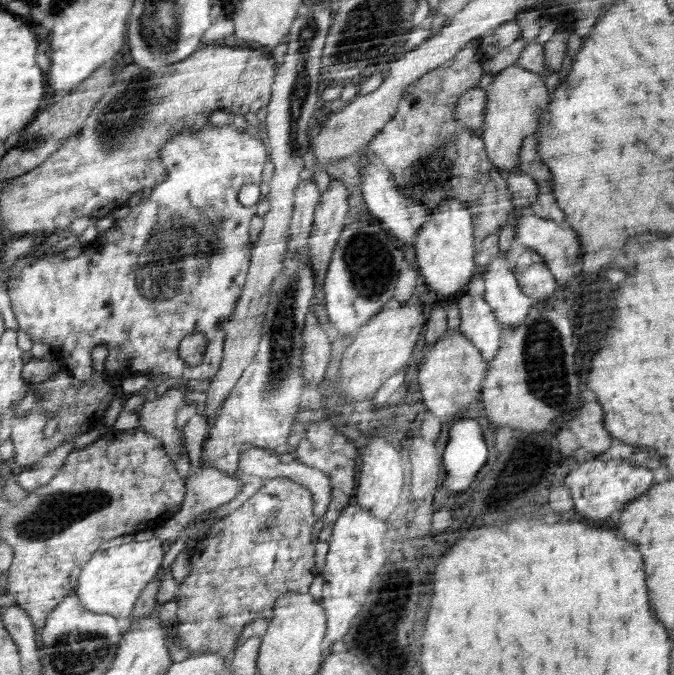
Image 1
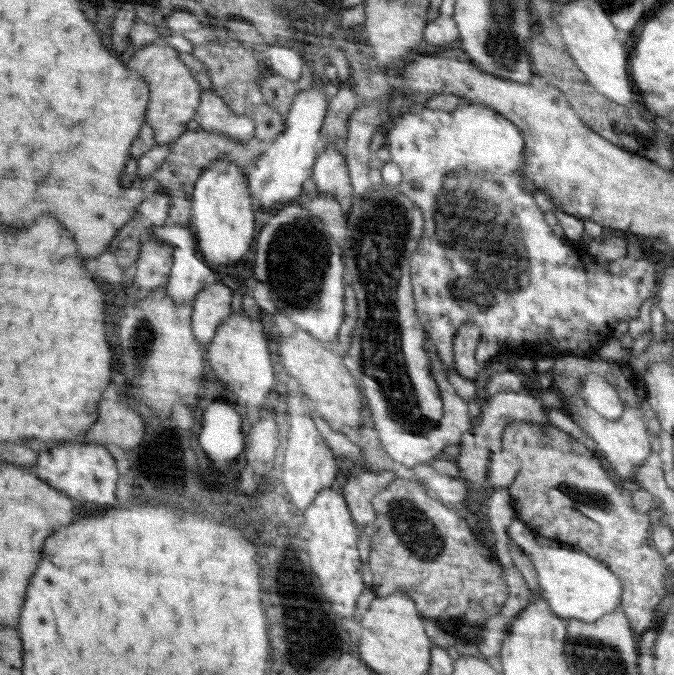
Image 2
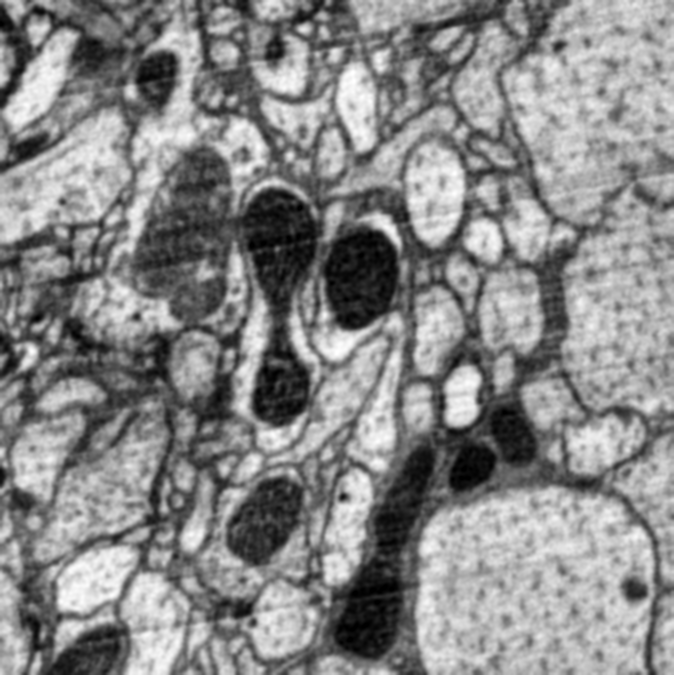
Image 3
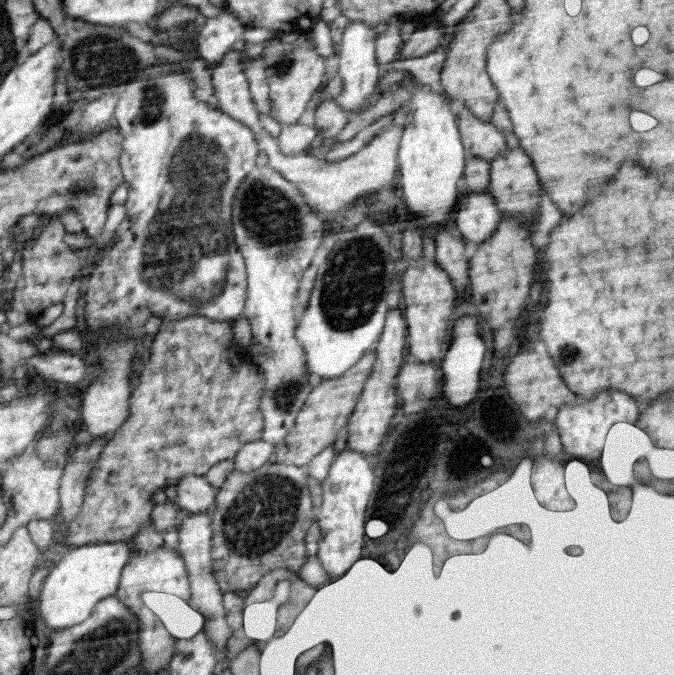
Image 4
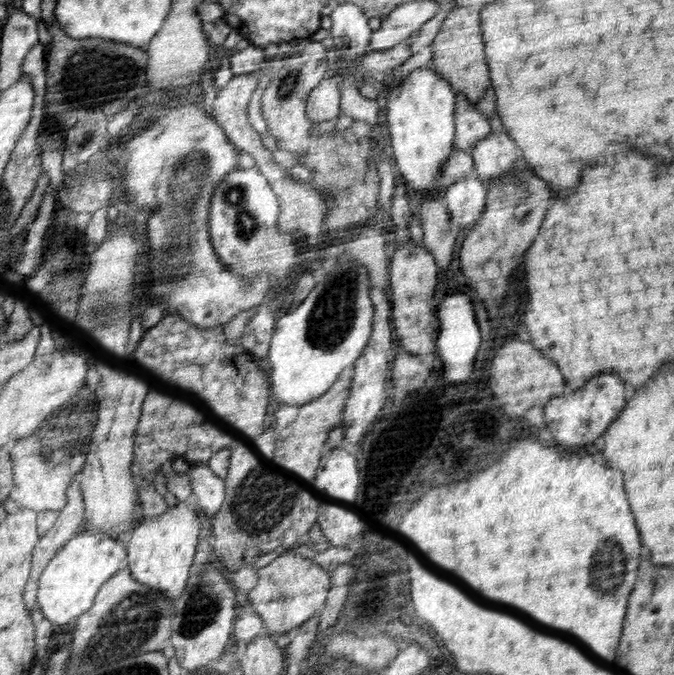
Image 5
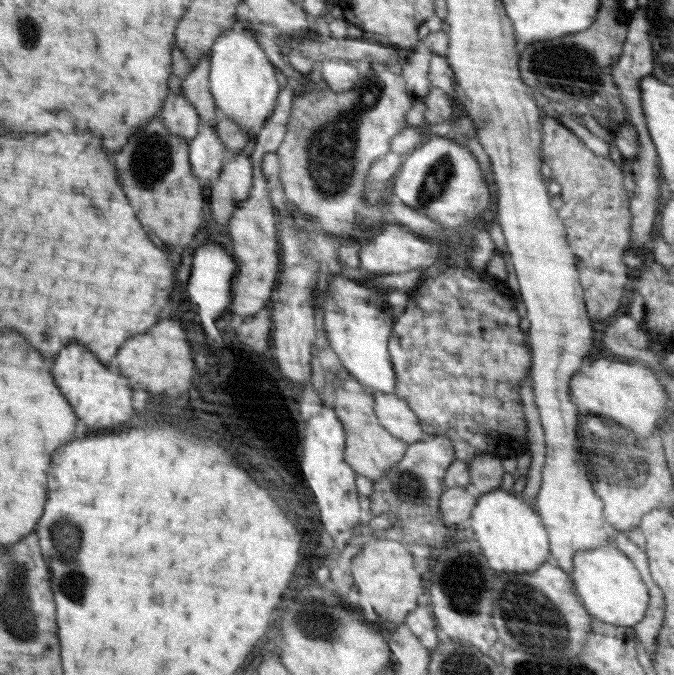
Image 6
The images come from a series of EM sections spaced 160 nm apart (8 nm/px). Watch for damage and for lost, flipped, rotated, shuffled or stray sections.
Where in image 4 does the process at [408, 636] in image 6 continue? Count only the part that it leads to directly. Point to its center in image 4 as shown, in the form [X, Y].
[248, 668]

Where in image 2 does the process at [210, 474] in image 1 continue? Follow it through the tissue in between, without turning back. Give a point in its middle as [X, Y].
[448, 489]

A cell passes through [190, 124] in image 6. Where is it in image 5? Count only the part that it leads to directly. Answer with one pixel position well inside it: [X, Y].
[492, 158]

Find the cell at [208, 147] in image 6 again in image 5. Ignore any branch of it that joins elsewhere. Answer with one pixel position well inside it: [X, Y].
[464, 199]

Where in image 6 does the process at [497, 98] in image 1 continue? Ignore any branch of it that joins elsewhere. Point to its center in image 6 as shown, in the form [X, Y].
[213, 10]

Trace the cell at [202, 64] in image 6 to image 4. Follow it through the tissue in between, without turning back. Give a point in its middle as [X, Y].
[481, 140]

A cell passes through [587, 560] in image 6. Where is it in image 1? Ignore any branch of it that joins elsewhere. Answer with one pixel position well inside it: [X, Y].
[109, 582]

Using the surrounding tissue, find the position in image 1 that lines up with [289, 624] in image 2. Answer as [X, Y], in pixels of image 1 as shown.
[394, 616]

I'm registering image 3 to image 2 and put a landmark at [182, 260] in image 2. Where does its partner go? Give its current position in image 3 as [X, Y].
[501, 252]

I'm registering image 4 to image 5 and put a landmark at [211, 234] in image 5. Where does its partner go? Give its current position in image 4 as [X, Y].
[221, 218]

